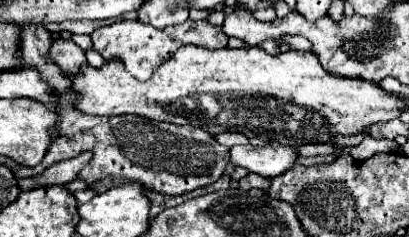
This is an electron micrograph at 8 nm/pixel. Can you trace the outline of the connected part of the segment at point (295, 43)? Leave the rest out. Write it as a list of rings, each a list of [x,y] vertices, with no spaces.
[[[288,36],[283,40],[278,41],[278,48],[281,44],[288,44],[289,50],[311,51],[312,44],[302,36]]]

